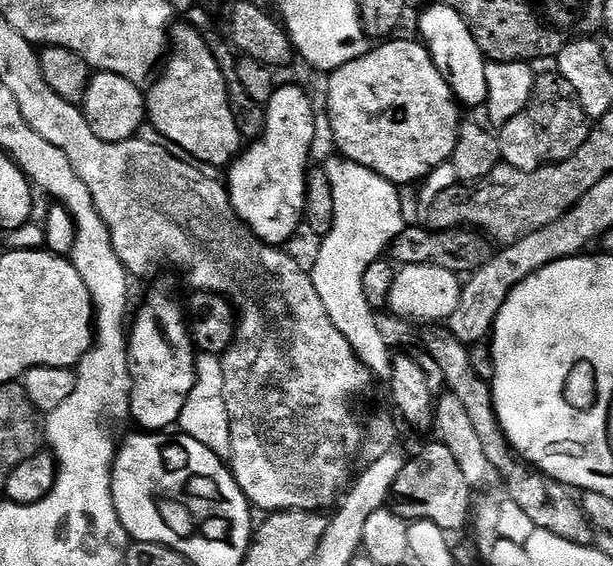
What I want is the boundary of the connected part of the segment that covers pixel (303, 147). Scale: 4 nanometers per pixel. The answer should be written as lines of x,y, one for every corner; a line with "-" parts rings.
278,86
264,113
265,121
260,136
252,140
228,168
227,190
235,213
249,226
250,231
264,243
281,247
296,233
297,226
303,223
307,172
310,170
309,150
317,139
317,119
313,116
313,103
301,87

